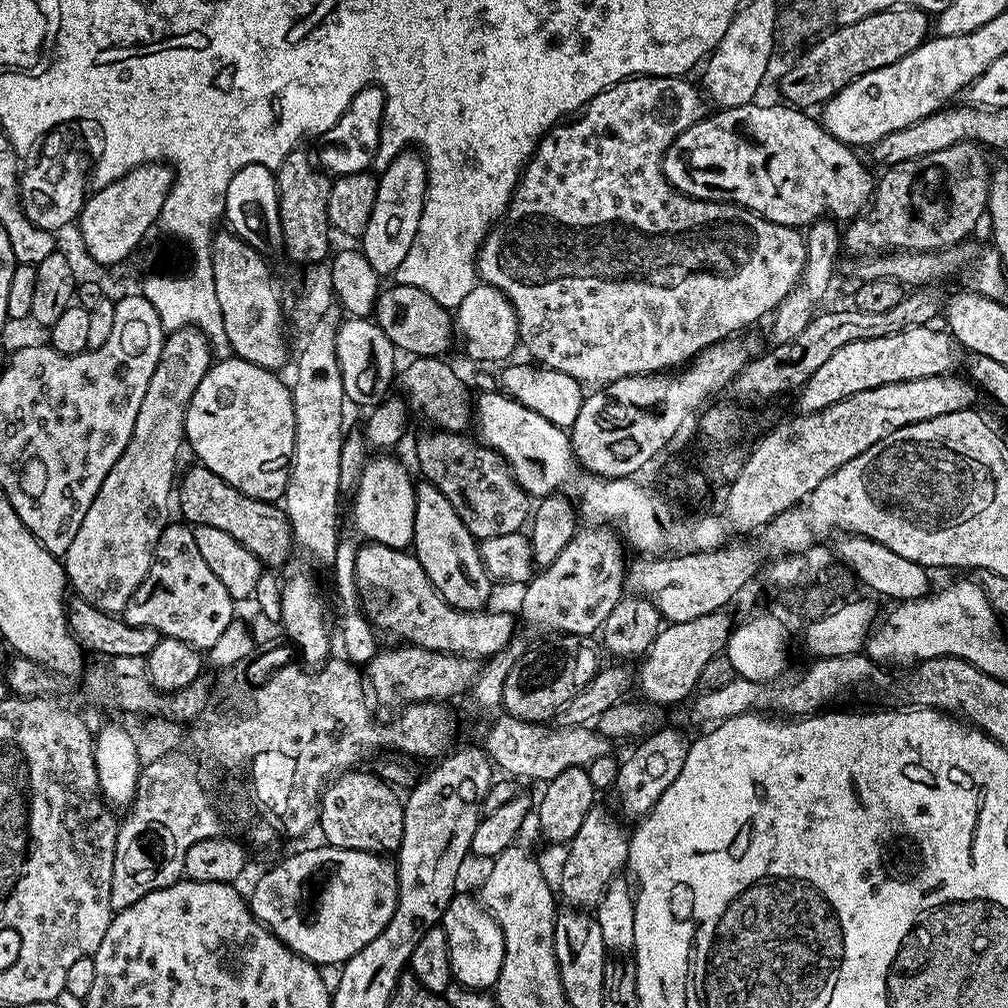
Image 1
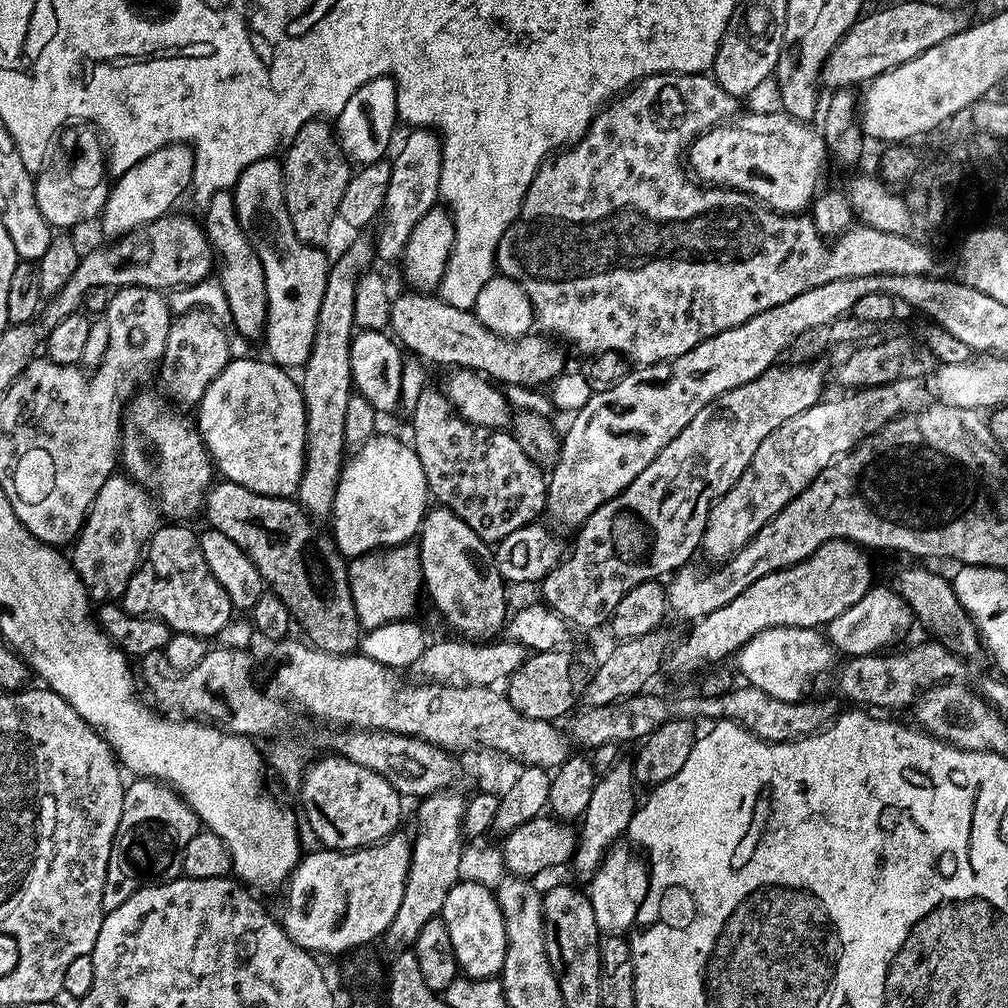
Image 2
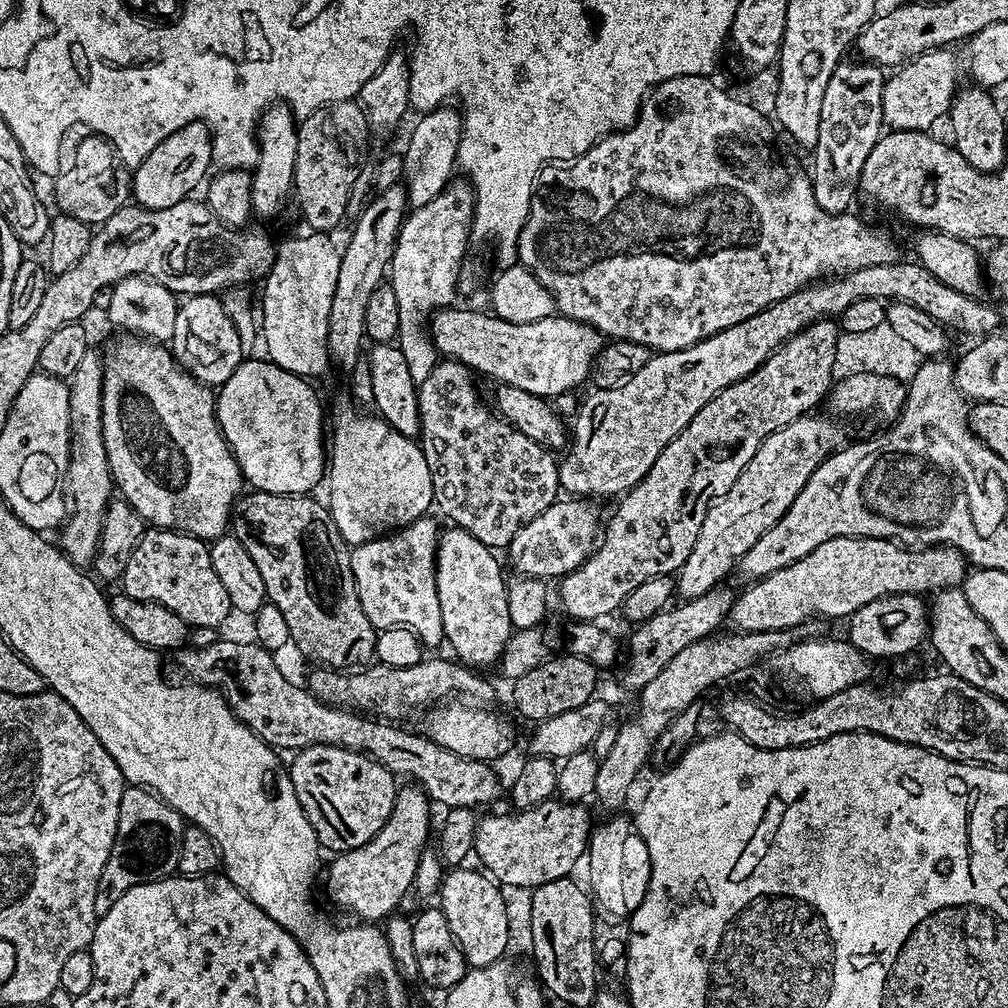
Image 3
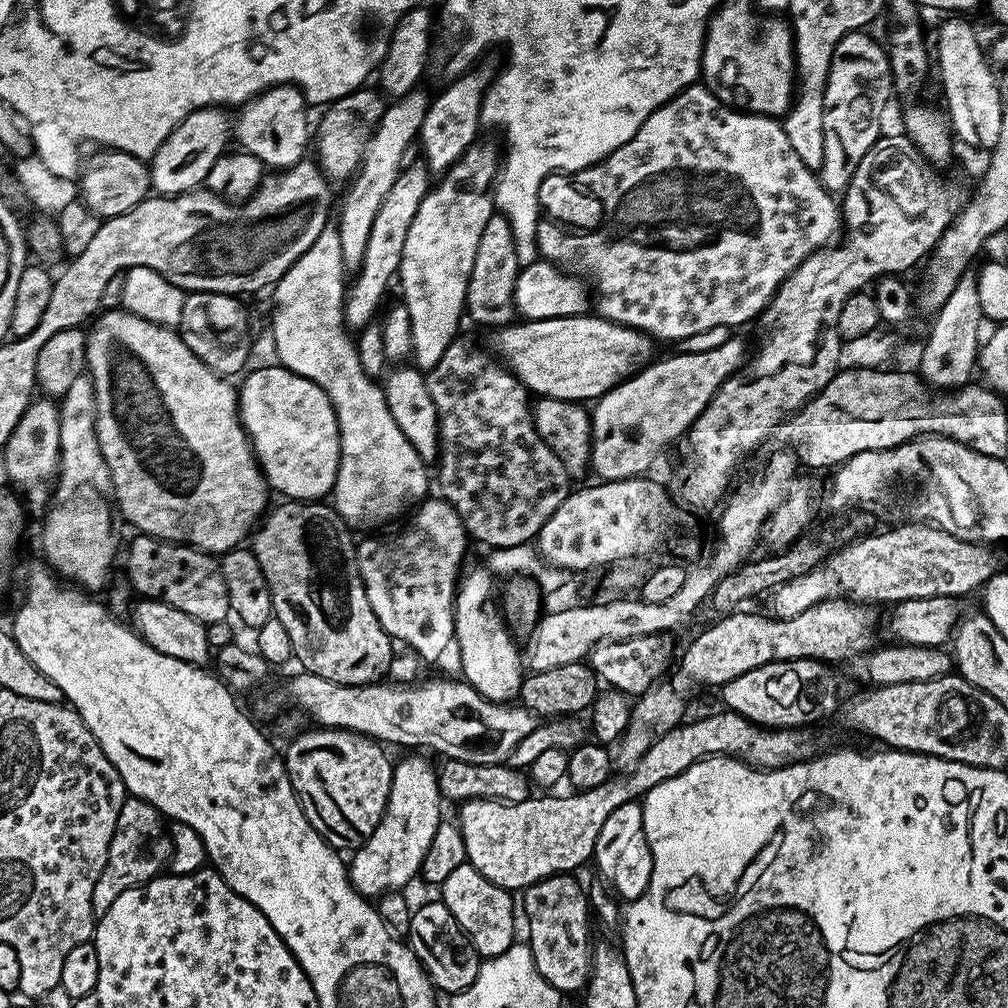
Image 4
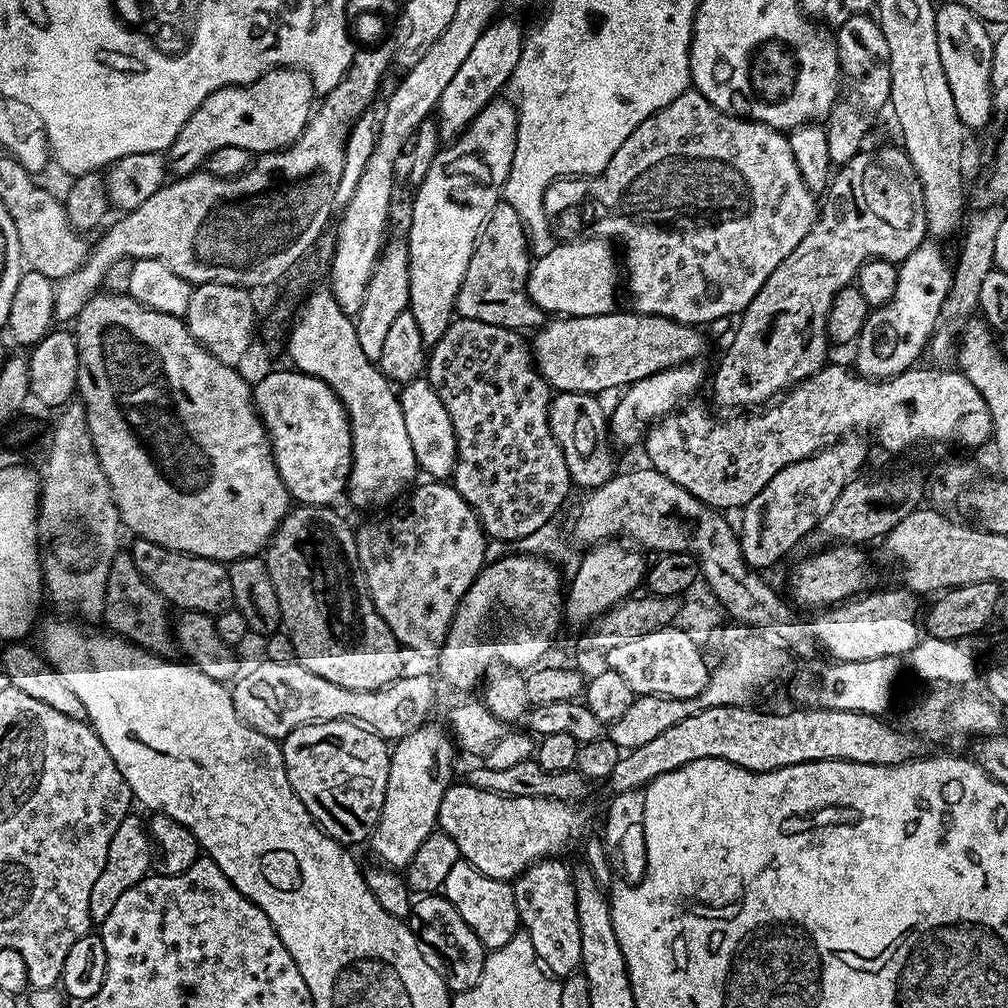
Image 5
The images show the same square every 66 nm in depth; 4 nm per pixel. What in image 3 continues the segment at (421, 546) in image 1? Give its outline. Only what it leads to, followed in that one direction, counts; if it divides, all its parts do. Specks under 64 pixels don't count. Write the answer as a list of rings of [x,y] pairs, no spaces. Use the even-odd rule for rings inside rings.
[[[448,526],[441,531],[440,546],[436,549],[436,585],[438,586],[438,602],[442,606],[442,622],[444,626],[444,639],[447,647],[452,647],[456,654],[455,659],[461,664],[467,666],[478,666],[476,664],[492,664],[501,659],[504,654],[504,648],[508,644],[508,639],[512,636],[514,631],[510,620],[510,609],[507,605],[507,592],[509,585],[504,580],[504,572],[500,569],[500,564],[496,561],[497,553],[491,548],[487,548],[482,542],[478,542],[478,538],[474,538],[466,530],[455,526]]]

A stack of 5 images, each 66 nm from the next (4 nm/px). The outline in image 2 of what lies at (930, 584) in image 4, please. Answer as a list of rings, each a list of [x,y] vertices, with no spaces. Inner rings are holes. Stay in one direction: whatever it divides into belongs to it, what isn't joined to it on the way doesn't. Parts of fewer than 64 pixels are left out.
[[[831,540],[802,562],[758,578],[758,582],[754,582],[754,586],[746,586],[734,602],[714,610],[714,614],[706,614],[689,627],[692,629],[688,637],[681,644],[679,641],[667,657],[667,671],[684,672],[699,664],[719,665],[726,661],[724,659],[728,655],[729,659],[739,652],[750,638],[754,638],[754,634],[762,634],[762,630],[767,628],[827,626],[831,620],[838,618],[838,614],[842,614],[842,610],[850,610],[850,606],[854,606],[854,602],[858,602],[858,598],[874,586],[872,564],[867,555],[867,551],[861,550],[851,540]]]

